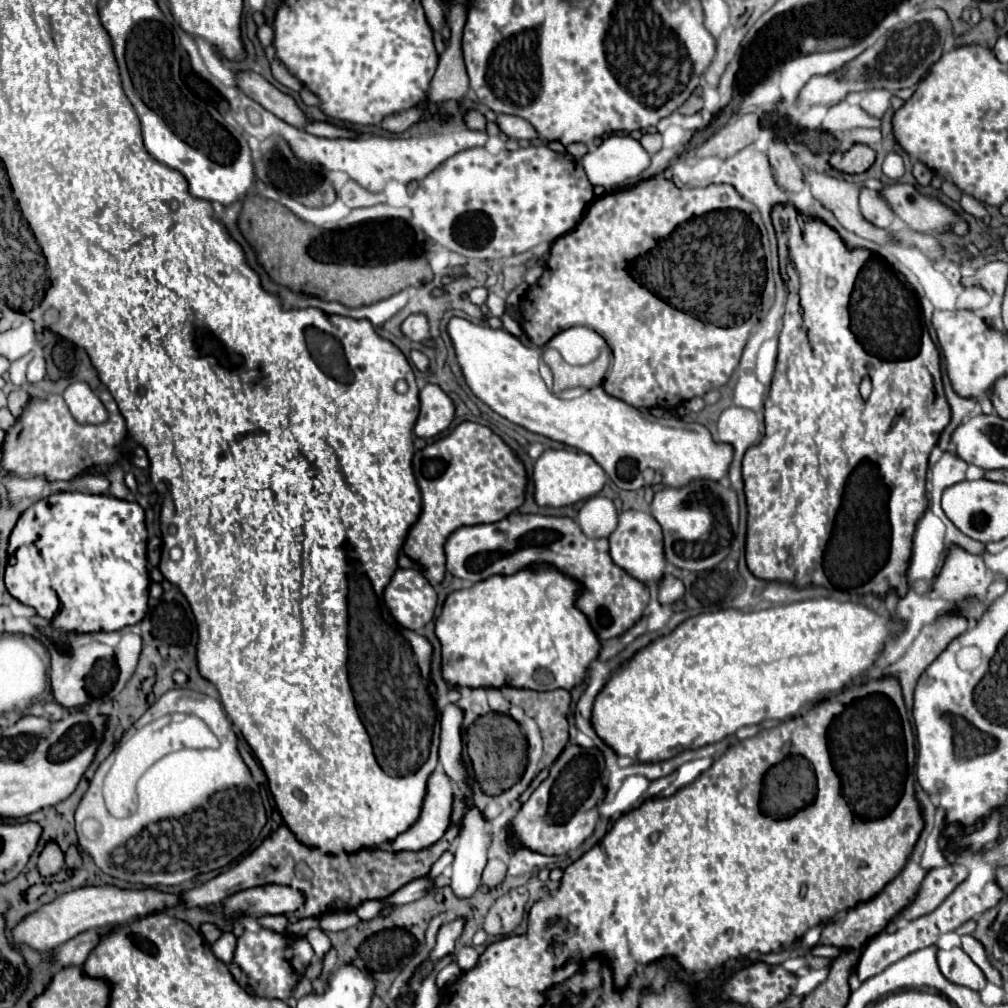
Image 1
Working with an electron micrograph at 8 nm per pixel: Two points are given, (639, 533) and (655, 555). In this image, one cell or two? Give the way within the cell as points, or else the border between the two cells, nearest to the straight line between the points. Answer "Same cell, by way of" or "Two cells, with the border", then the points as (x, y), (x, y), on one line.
Same cell, by way of (646, 546)

